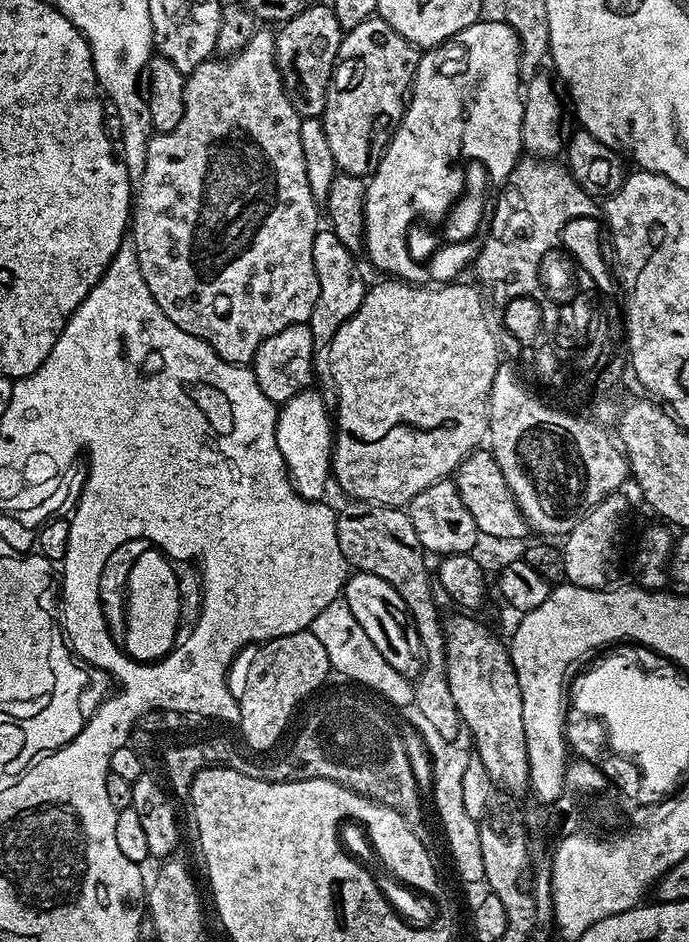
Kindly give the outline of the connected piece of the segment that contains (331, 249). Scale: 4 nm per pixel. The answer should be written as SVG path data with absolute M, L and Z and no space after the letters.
M330 230L317 231L314 238L314 270L318 278L318 302L314 302L314 310L310 314L307 325L312 331L312 341L317 350L327 350L334 334L362 306L366 283L360 268L356 265L357 257L342 244L338 234Z

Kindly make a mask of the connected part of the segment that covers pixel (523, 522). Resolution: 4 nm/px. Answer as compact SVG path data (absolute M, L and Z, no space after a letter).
M477 450L456 467L454 479L458 486L458 494L462 494L462 502L466 502L466 510L470 510L470 518L474 518L477 533L493 536L496 540L520 540L530 532L528 519L520 513L518 502L506 486L506 478L502 478L502 470L498 470L498 462L491 451Z

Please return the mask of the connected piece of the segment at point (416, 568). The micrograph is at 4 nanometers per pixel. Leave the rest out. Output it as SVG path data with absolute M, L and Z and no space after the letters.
M363 502L357 503L355 507L356 513L353 516L340 514L336 517L338 546L344 559L355 571L369 572L382 578L382 582L390 582L390 586L398 590L398 598L406 602L414 618L414 626L418 630L418 638L422 638L424 647L424 670L415 677L412 702L418 715L426 718L430 726L434 726L436 735L451 742L461 735L462 721L454 706L454 697L450 695L444 652L444 625L440 612L436 609L437 593L430 579L430 564L428 568L427 562L424 561L425 550L418 542L418 534L414 534L414 522L410 522L404 508L388 508L384 504Z

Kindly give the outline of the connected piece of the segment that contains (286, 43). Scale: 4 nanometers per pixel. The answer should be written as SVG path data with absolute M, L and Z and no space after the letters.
M327 3L306 6L294 18L279 25L275 33L276 65L284 80L294 110L304 118L320 118L324 115L324 103L328 97L328 82L336 55L340 49L342 31L334 10Z

